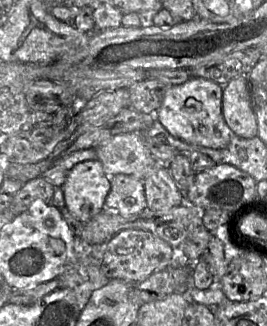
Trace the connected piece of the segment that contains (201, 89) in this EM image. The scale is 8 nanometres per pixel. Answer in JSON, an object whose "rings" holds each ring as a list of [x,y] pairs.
{"rings":[[[190,79],[168,84],[162,103],[155,113],[158,120],[174,137],[188,144],[222,149],[230,142],[230,128],[223,113],[224,84],[215,80]]]}

